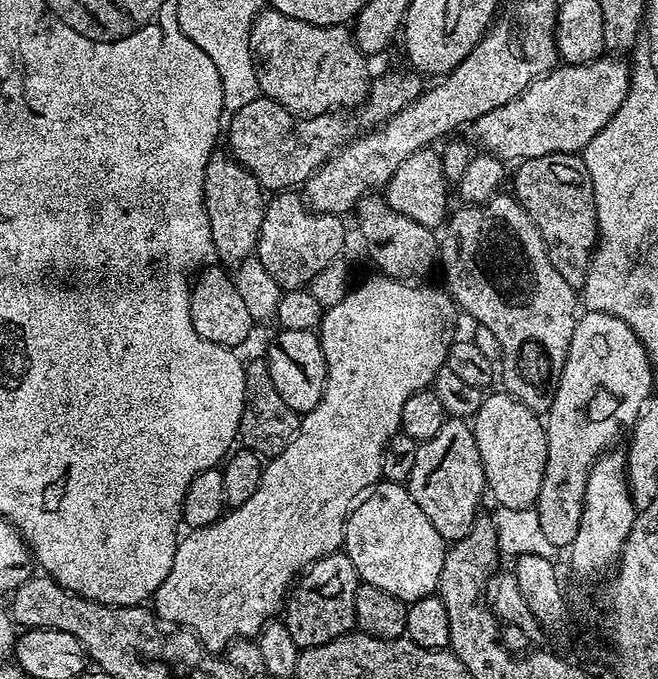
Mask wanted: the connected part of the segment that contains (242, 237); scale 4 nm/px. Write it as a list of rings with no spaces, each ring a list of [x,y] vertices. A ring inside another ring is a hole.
[[[214,154],[208,159],[204,175],[204,205],[210,218],[215,255],[220,255],[224,260],[239,262],[249,259],[255,253],[258,234],[262,230],[266,192],[254,174],[247,172],[231,155],[220,155]]]

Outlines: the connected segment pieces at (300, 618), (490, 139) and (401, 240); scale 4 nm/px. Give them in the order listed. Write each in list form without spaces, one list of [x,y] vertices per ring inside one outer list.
[[[343,551],[333,552],[304,569],[291,589],[282,616],[283,624],[290,630],[290,638],[294,638],[300,649],[334,642],[334,638],[347,636],[356,628],[354,598],[361,583],[359,574],[354,570],[354,562],[350,562]]]
[[[608,54],[601,55],[599,60],[568,62],[563,66],[557,66],[548,75],[533,81],[512,101],[472,121],[468,126],[469,141],[483,153],[497,156],[505,162],[542,158],[551,152],[583,153],[590,140],[613,120],[614,114],[618,113],[618,108],[626,98],[628,87],[631,85],[631,72],[627,59],[613,58]]]
[[[369,194],[362,197],[356,203],[355,216],[360,236],[364,239],[364,248],[383,275],[390,276],[393,280],[416,282],[419,281],[419,276],[424,276],[431,270],[432,264],[434,268],[438,260],[437,233],[422,226],[422,222],[414,222],[412,218],[398,214],[384,201],[383,195]]]

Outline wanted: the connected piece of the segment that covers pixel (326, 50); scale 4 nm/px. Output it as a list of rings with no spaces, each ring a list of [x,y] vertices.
[[[265,7],[252,23],[250,46],[261,93],[295,116],[352,110],[368,98],[369,57],[360,51],[353,33],[343,24],[314,26]]]

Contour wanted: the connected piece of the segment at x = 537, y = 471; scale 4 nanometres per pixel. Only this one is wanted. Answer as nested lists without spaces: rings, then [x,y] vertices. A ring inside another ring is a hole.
[[[503,390],[496,391],[483,397],[480,409],[470,420],[482,458],[484,482],[501,509],[535,509],[538,490],[542,490],[542,474],[546,474],[548,429],[545,421],[525,404]]]

